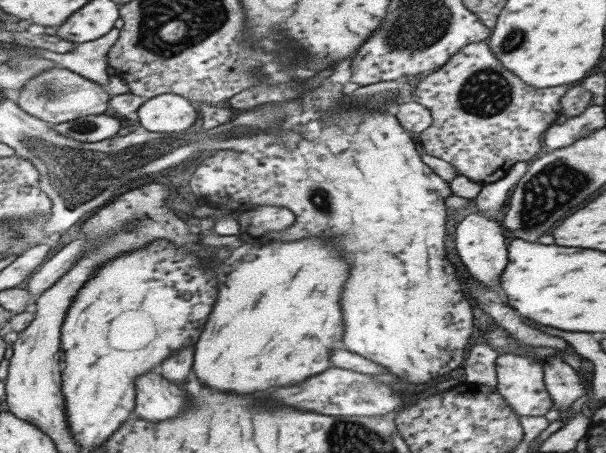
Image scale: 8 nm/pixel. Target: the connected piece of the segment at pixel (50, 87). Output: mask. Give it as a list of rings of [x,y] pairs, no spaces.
[[[54,67],[46,73],[40,73],[40,75],[32,77],[30,81],[26,81],[26,85],[20,89],[20,95],[16,101],[16,105],[24,113],[42,119],[48,125],[74,121],[74,119],[84,117],[84,115],[104,113],[108,109],[108,103],[110,103],[110,95],[106,93],[106,89],[102,89],[102,85],[88,81],[88,79],[68,71],[68,69],[58,69],[58,67]]]

